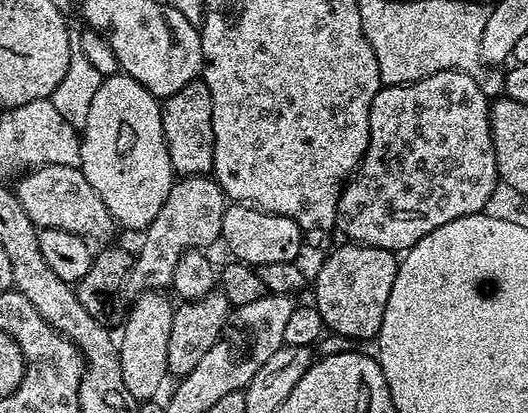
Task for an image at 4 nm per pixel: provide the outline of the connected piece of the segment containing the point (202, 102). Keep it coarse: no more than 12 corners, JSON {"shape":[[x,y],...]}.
{"shape":[[188,82],[161,108],[178,175],[208,175],[211,92]]}

